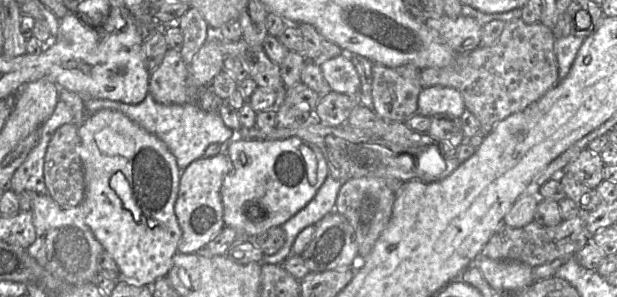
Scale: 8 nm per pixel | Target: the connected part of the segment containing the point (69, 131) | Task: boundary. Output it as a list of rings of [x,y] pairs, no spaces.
[[[60,126],[49,141],[44,158],[44,181],[48,195],[62,208],[71,208],[82,203],[85,196],[85,175],[83,163],[76,151],[78,126]]]

